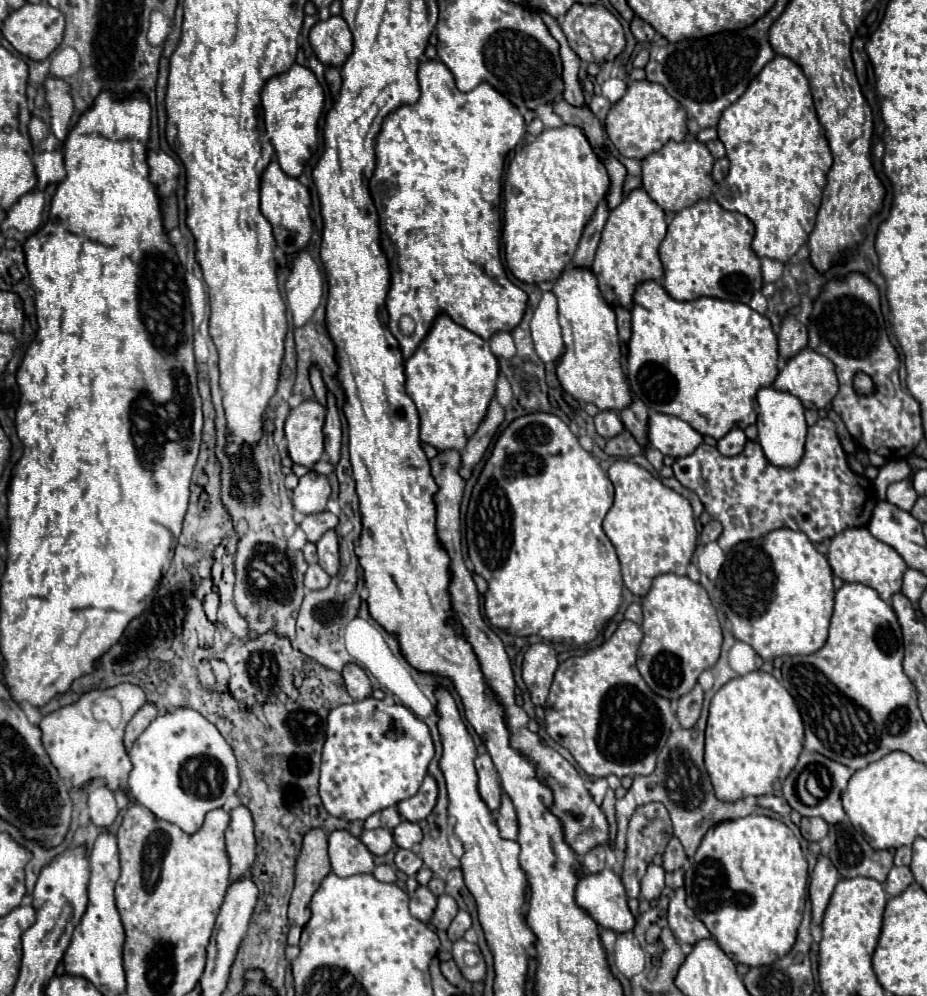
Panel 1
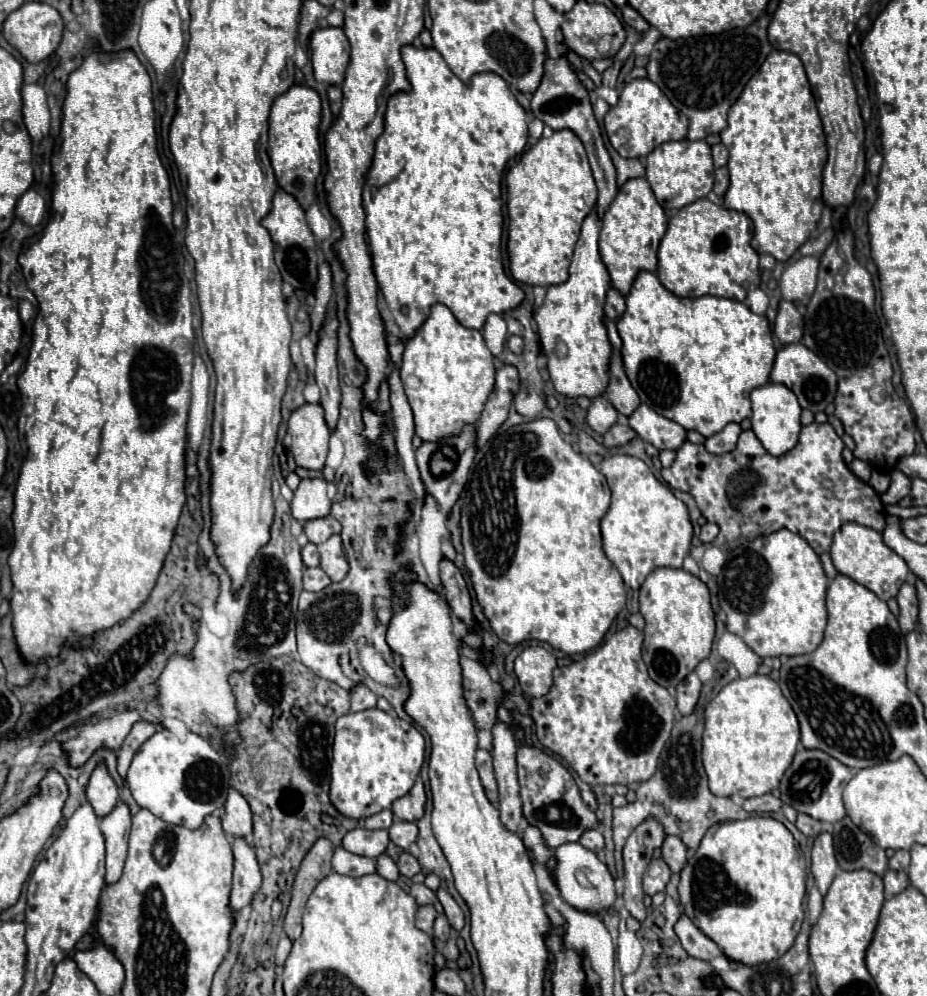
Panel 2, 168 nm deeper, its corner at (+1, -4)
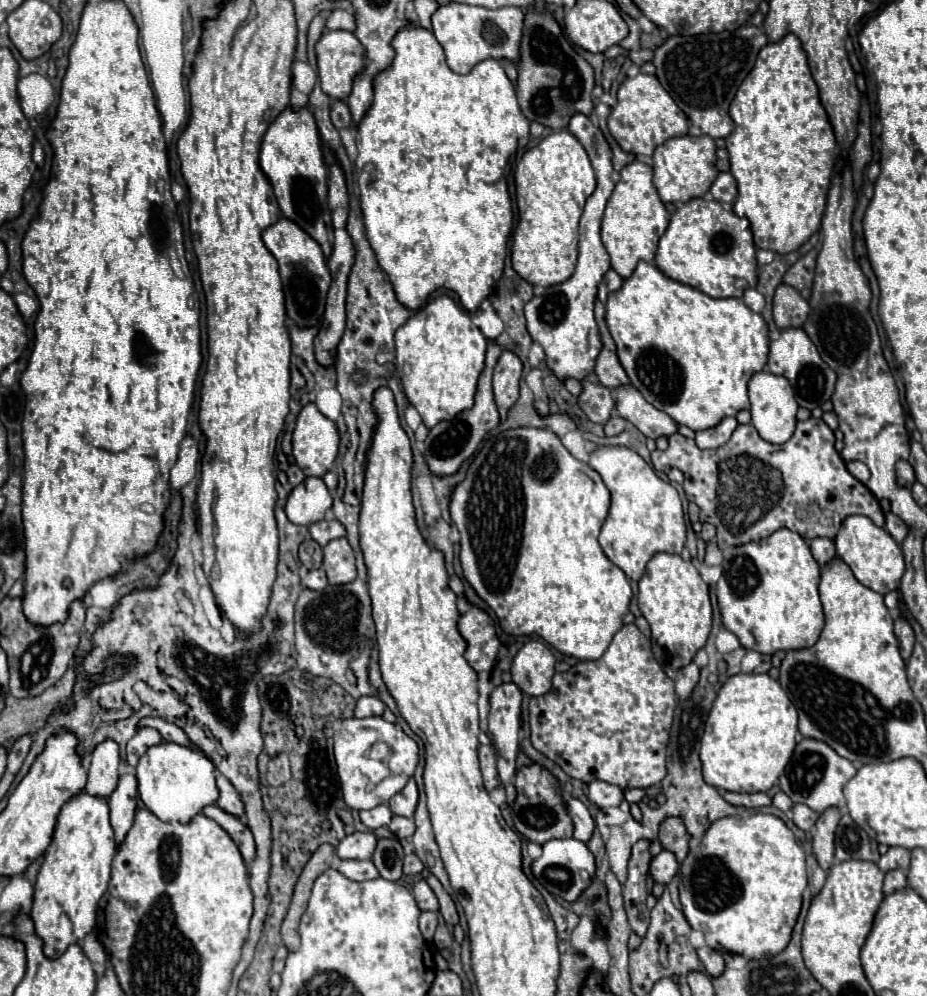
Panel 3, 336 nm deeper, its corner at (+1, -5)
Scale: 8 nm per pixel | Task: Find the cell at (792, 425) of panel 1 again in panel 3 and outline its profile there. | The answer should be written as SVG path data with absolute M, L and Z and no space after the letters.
M755 372L749 380L749 400L751 400L751 424L757 428L759 436L771 444L787 442L795 432L797 402L793 388L785 376L775 376L771 372Z

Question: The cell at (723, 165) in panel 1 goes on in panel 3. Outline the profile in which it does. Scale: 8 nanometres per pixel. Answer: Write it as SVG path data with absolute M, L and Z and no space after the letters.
M721 172L711 186L711 194L717 202L735 202L737 198L737 184L729 172Z

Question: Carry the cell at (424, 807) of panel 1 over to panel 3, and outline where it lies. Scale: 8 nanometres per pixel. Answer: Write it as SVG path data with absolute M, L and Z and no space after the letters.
M409 778L405 788L401 792L397 792L391 800L389 800L389 808L393 814L397 816L407 816L413 818L415 814L415 806L417 806L417 786L415 780Z

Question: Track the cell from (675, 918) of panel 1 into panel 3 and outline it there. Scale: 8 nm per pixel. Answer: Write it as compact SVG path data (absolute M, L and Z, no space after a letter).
M703 946L697 952L699 952L699 958L701 958L701 962L703 962L703 966L705 966L705 970L707 970L709 976L715 978L715 976L723 974L725 962L723 962L723 958L717 952L713 952L709 946Z

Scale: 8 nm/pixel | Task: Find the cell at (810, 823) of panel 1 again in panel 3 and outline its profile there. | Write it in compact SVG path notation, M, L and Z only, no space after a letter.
M793 804L791 812L793 812L793 822L795 822L795 826L801 828L801 830L811 830L811 828L815 826L817 818L819 818L819 814L817 814L815 810L807 808L805 804Z

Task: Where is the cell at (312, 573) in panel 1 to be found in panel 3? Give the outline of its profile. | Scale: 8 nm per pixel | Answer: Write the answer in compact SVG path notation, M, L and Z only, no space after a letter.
M319 568L319 570L309 570L301 584L303 584L305 588L309 588L309 590L323 590L323 588L327 586L325 570L323 570L323 568Z

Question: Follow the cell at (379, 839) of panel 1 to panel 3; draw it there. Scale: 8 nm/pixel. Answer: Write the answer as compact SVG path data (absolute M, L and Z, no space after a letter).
M355 832L345 836L337 846L337 856L341 860L369 860L375 852L377 838L369 832Z

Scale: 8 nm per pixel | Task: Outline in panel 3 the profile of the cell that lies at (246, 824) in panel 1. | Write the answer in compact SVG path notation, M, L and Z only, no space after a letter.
M217 774L217 788L219 788L219 800L217 800L217 806L223 808L223 810L229 812L229 814L241 818L241 816L245 814L241 796L239 796L239 792L233 788L233 784L231 784L223 774Z

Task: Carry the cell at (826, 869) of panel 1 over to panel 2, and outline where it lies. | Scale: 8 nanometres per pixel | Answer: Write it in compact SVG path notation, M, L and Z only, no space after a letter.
M821 833L815 839L811 873L813 873L813 879L815 879L815 885L817 885L819 893L825 895L827 889L831 887L831 883L833 883L835 873L837 873L837 861L835 861L835 853L833 853L833 839L831 839L829 833Z

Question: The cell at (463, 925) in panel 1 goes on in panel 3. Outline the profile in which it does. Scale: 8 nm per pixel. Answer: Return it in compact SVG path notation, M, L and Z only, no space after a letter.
M429 874L427 876L427 884L431 886L431 890L435 892L435 896L437 896L437 900L439 900L439 912L443 914L443 918L445 918L445 922L447 924L457 924L459 922L459 916L457 916L457 910L455 910L455 904L453 904L453 900L451 900L451 896L443 890L443 886L441 886L441 882L433 876L433 874Z

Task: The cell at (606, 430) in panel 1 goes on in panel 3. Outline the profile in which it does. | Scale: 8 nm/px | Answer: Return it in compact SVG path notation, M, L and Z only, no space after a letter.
M591 378L581 380L581 394L579 394L579 408L587 414L591 422L607 422L611 418L611 412L615 408L615 400L609 388L601 386L599 382L593 382Z

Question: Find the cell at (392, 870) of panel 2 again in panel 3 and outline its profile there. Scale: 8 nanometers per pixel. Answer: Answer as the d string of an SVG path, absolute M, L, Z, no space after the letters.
M379 838L371 860L377 866L381 878L385 878L385 880L399 880L401 878L403 848L397 838Z

